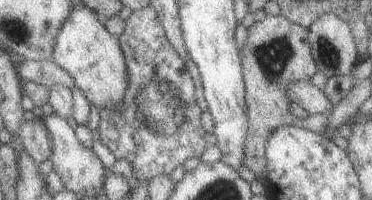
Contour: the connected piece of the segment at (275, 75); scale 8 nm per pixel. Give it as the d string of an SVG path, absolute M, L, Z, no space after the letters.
M265 16L253 22L247 30L247 40L239 52L241 74L245 84L245 112L247 112L247 136L243 142L243 168L251 170L257 180L265 180L265 144L267 138L281 126L297 126L303 130L319 130L325 124L323 118L297 118L291 112L291 100L287 96L287 86L295 82L309 82L317 72L311 58L311 46L307 42L307 30L289 22L285 16Z

